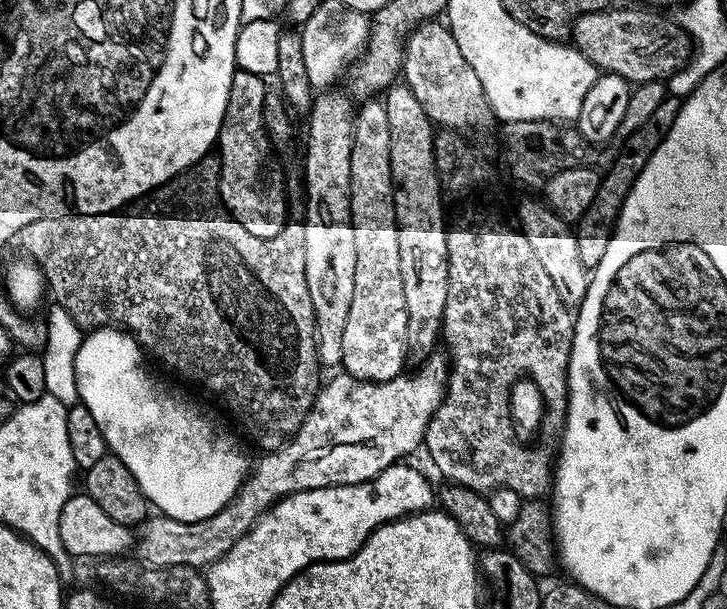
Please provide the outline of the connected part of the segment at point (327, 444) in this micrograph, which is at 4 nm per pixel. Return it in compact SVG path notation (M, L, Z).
M437 350L419 367L417 372L409 371L381 384L359 380L347 374L339 374L329 384L327 381L316 396L304 425L295 436L281 448L265 451L261 455L264 457L257 464L255 461L247 480L236 491L236 497L225 508L218 510L218 514L194 522L182 522L163 514L156 514L145 520L134 544L134 553L140 559L137 561L149 568L207 569L215 560L221 560L277 500L283 500L295 492L315 488L361 484L374 479L379 472L386 470L386 466L408 458L416 447L419 449L423 445L430 418L438 410L444 397L450 364L445 353Z

